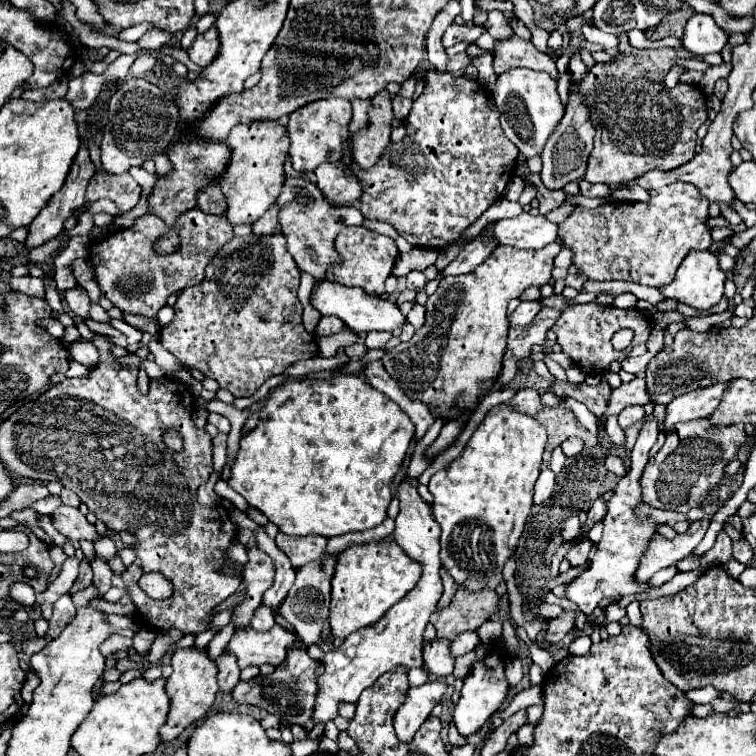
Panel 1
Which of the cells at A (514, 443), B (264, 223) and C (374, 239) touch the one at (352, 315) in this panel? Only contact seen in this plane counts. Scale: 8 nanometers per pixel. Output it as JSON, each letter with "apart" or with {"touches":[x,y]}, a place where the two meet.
{"A":"apart","B":"apart","C":{"touches":[353,286]}}

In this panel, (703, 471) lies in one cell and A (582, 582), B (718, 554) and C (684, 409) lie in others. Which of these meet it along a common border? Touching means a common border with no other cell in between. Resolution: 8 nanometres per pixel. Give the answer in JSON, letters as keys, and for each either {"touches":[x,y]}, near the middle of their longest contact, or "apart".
{"A":{"touches":[639,480]},"B":"apart","C":{"touches":[686,421]}}

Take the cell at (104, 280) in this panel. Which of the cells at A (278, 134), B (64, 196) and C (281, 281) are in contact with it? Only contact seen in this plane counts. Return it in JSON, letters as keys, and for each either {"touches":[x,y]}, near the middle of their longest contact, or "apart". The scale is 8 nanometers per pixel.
{"A":{"touches":[228,221]},"B":"apart","C":{"touches":[207,265]}}

